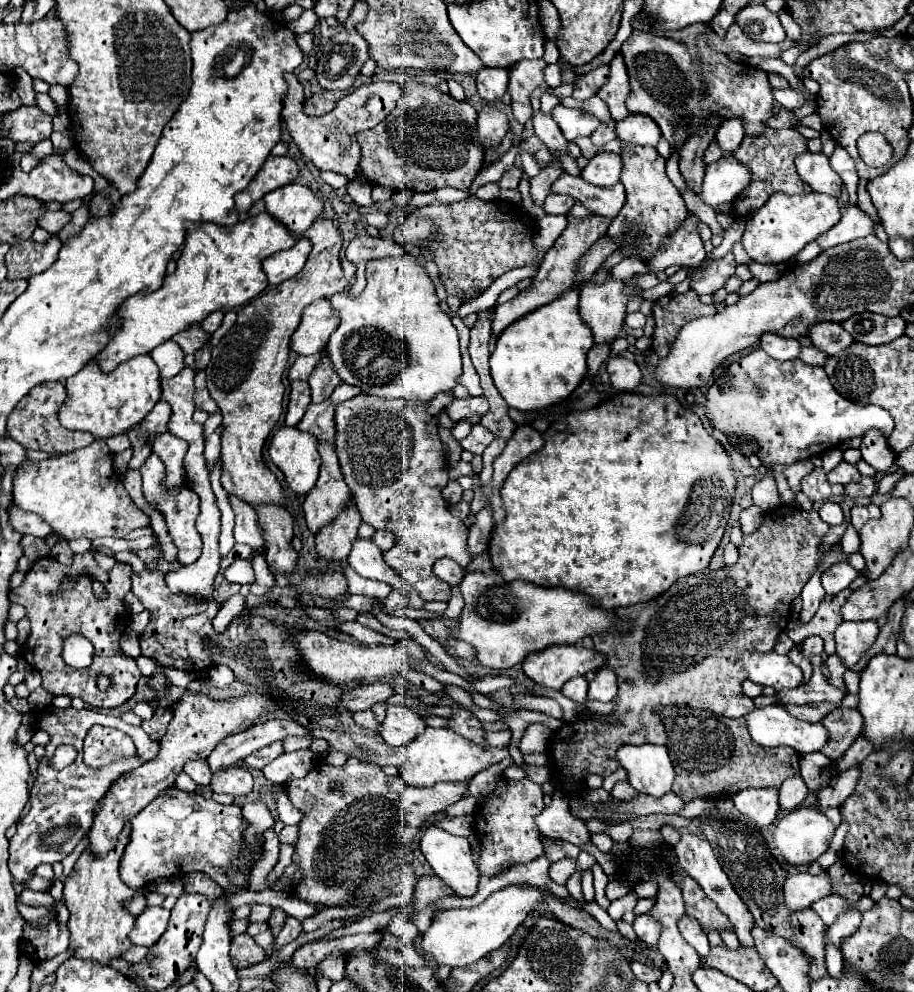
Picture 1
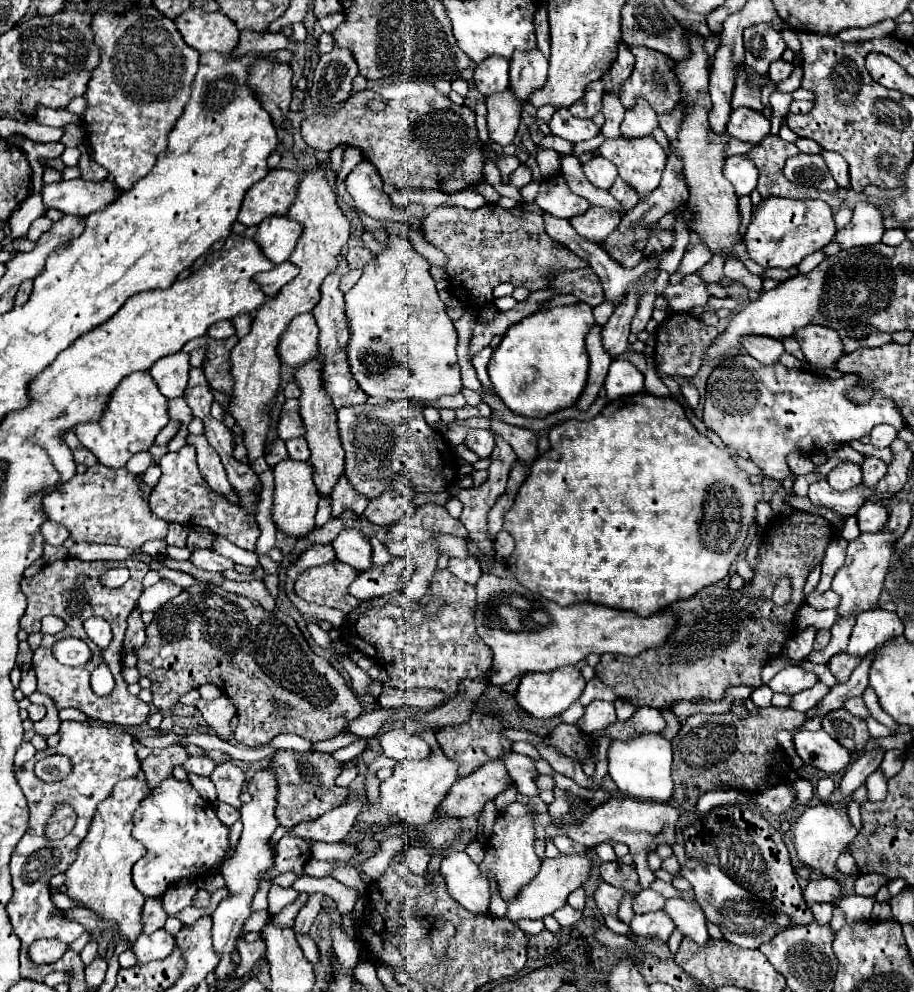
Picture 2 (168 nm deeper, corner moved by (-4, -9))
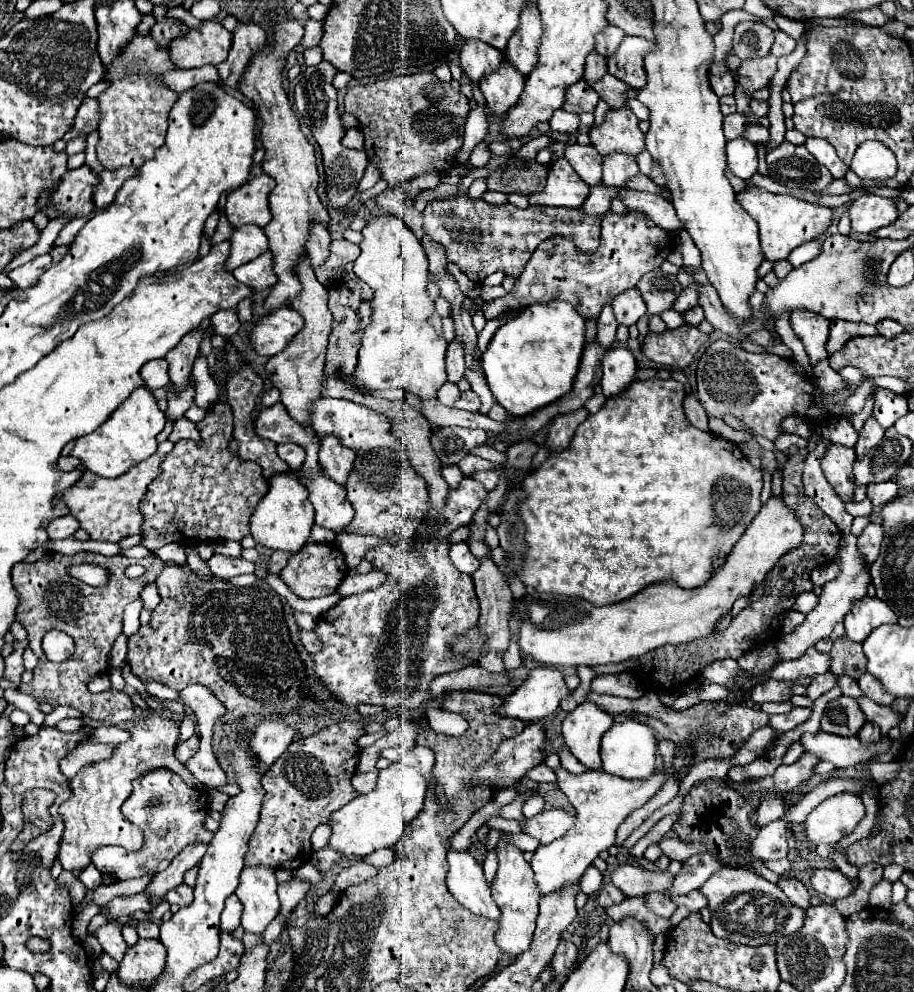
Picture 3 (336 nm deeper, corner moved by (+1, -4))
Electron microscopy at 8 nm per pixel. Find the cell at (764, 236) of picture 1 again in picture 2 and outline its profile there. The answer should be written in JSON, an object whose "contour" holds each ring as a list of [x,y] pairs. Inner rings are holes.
{"contour":[[[771,196],[771,198],[763,200],[753,210],[753,220],[747,228],[743,242],[747,246],[749,258],[753,262],[757,262],[759,266],[763,266],[763,268],[791,268],[791,266],[799,266],[799,262],[805,256],[827,246],[833,240],[835,232],[837,232],[837,228],[835,228],[835,220],[833,220],[833,210],[827,202],[823,202],[823,200],[789,200],[789,198]]]}

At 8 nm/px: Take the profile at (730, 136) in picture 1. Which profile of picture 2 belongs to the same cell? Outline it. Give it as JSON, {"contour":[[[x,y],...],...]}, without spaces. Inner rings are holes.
{"contour":[[[737,108],[737,112],[731,112],[727,134],[731,138],[739,138],[743,142],[759,144],[771,130],[771,124],[761,112],[753,112],[749,108]]]}

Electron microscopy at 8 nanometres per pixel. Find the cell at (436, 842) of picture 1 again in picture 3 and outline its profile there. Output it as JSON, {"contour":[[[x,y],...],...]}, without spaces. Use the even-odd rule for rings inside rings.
{"contour":[[[448,851],[446,887],[460,905],[476,915],[500,919],[500,911],[490,895],[482,863],[470,851]]]}

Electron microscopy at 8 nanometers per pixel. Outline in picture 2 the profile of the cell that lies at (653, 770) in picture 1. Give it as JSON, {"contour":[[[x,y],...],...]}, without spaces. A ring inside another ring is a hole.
{"contour":[[[643,734],[631,742],[613,740],[609,746],[609,776],[617,784],[617,788],[635,798],[665,802],[659,798],[673,796],[673,780],[671,780],[671,742],[661,738],[659,734]]]}

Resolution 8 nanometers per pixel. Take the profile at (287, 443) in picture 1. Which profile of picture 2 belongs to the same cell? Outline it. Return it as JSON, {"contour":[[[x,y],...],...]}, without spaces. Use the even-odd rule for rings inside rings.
{"contour":[[[287,458],[273,468],[273,474],[275,474],[275,496],[273,496],[275,526],[291,536],[309,534],[313,530],[315,512],[317,512],[317,504],[319,504],[319,492],[313,482],[313,474],[315,474],[313,466],[309,462],[299,462],[299,460]]]}

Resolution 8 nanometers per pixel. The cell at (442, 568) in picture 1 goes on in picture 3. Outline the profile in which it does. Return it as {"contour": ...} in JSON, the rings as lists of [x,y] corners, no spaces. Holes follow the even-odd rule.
{"contour":[[[466,541],[454,543],[450,547],[450,557],[452,557],[452,563],[456,565],[456,569],[466,575],[472,575],[480,567],[480,561],[470,553],[470,547]]]}

